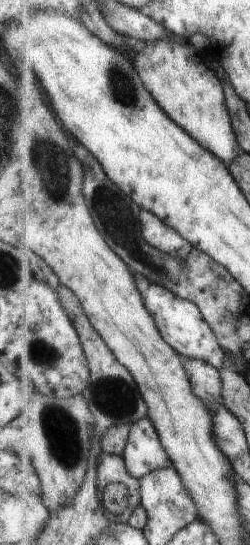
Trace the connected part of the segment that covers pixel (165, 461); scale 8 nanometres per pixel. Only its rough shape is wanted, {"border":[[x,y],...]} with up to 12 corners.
{"border":[[151,416],[133,423],[124,456],[140,480],[175,460]]}

